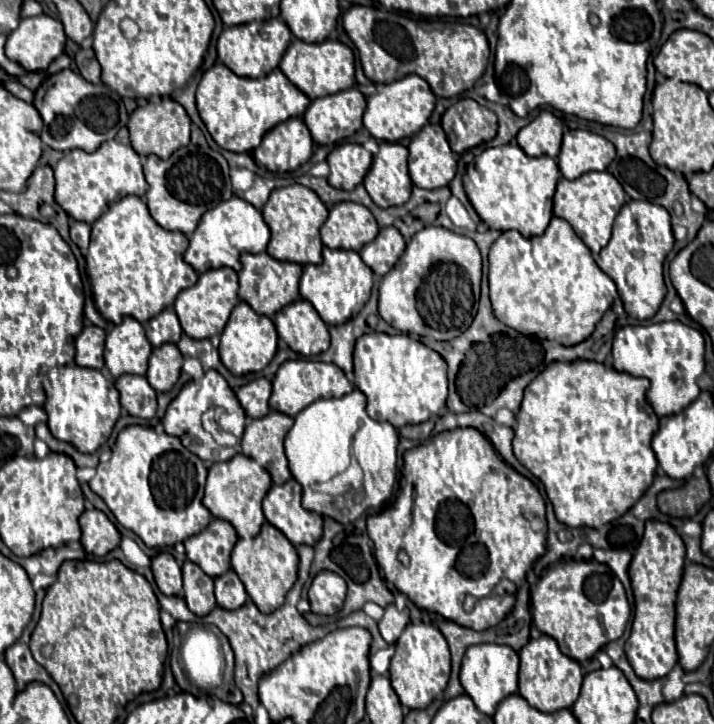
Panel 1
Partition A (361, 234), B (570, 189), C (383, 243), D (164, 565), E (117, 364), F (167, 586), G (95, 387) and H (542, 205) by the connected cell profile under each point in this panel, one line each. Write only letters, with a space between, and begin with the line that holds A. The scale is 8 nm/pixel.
A
B
C
D F
E
G
H

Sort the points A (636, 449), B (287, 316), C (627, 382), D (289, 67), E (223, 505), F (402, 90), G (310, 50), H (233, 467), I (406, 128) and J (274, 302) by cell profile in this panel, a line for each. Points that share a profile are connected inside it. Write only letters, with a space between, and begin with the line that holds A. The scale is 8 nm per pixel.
A C
B
D G
E H
F I
J

